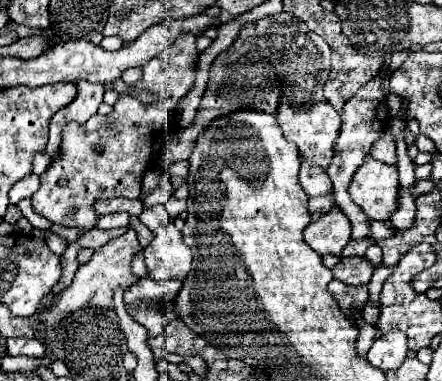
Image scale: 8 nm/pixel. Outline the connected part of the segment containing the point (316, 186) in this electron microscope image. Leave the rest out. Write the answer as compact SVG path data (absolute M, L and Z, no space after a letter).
M304 160L300 166L300 184L310 198L334 194L334 188L332 188L328 174L324 170L312 170L312 166L304 166Z

